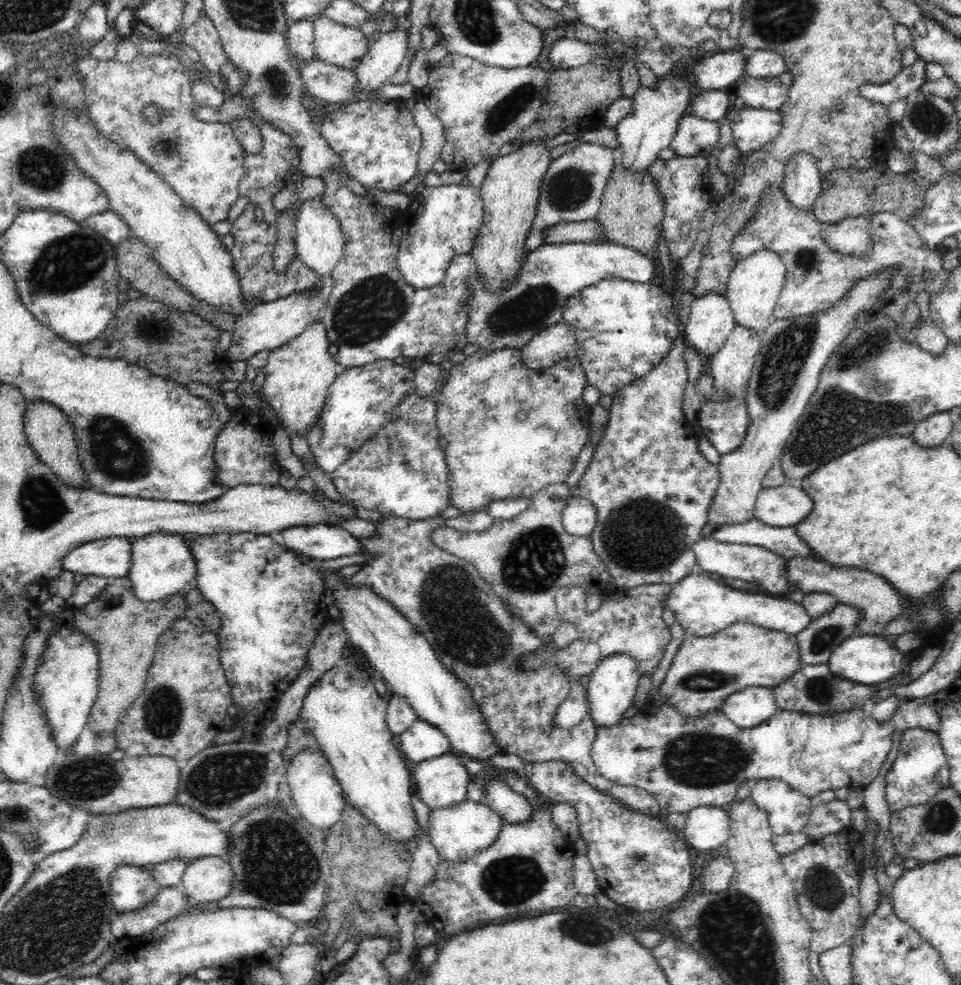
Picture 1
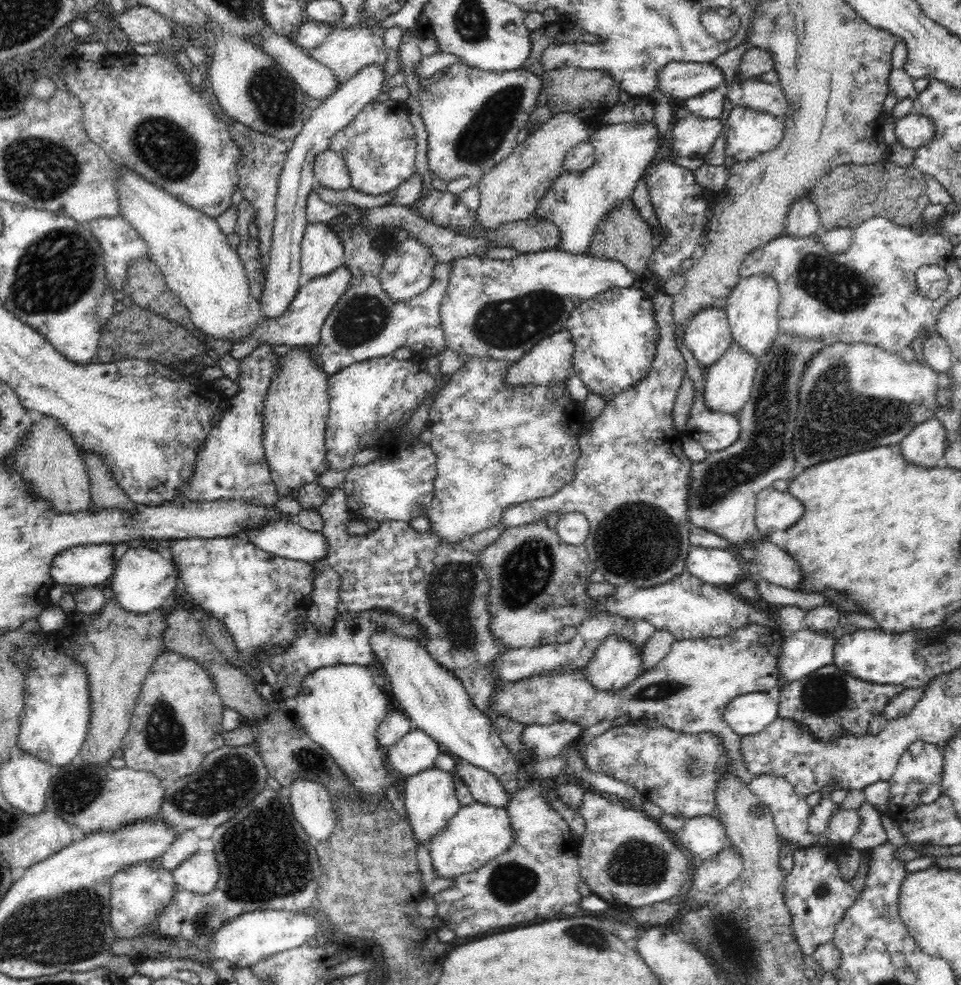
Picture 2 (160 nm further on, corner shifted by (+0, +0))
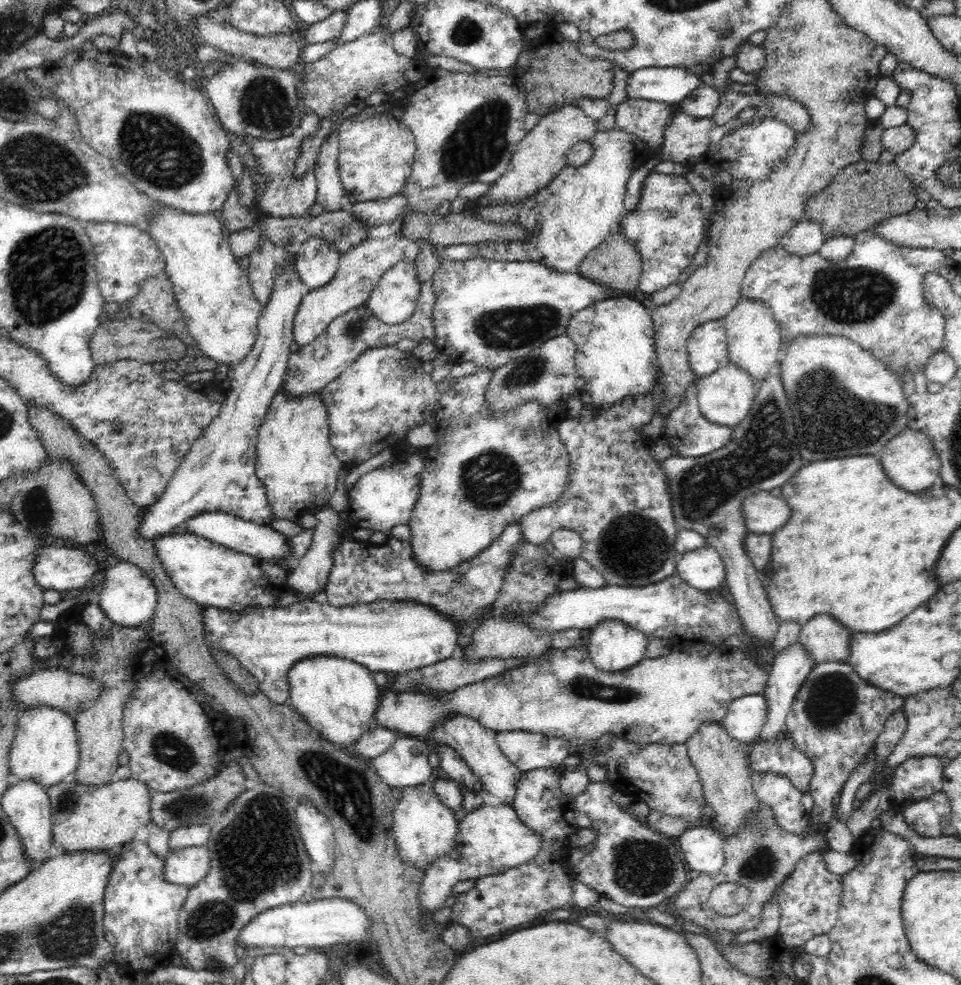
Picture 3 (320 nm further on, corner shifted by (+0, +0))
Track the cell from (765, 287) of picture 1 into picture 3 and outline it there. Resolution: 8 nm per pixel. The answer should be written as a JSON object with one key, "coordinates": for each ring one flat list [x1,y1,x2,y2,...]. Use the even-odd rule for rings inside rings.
{"coordinates":[[740,298,740,302,728,312,724,325,728,337,729,364,746,371,758,386,778,363,778,350,782,341,781,325,774,320,772,311,765,302,745,298]]}

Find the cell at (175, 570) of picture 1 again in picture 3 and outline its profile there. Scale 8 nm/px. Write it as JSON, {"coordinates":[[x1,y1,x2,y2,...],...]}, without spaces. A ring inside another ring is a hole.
{"coordinates":[[120,561,114,566,107,567,102,576,103,587,97,600,99,607,113,624,132,628,132,626,148,625,152,621,157,603,157,590,150,577,144,574,141,568]]}

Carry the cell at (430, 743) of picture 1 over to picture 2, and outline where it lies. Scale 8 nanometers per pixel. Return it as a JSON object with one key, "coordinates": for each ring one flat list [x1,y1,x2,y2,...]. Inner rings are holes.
{"coordinates":[[412,728,396,744,385,748,387,766,404,778,434,767,439,754,440,746,431,736]]}

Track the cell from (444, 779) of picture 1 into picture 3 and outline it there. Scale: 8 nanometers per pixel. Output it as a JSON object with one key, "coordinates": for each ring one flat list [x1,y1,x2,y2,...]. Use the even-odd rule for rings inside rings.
{"coordinates":[[432,780,422,782,418,786,406,786,401,789,402,798,396,803,393,812,394,838,400,853,400,859,412,869,426,870,442,856,453,852,458,833,458,821,453,809,448,808,433,789]]}

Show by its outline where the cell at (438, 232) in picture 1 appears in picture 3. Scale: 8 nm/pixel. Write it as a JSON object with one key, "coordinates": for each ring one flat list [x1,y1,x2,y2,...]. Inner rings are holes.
{"coordinates":[[400,260,380,276,365,306,381,322,400,324,414,314,420,289,415,262]]}

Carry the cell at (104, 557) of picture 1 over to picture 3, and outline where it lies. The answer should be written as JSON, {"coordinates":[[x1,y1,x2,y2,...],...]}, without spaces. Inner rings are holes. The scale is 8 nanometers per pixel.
{"coordinates":[[52,544,35,556,32,576,42,590,78,590,92,585,102,574,100,563,80,546]]}

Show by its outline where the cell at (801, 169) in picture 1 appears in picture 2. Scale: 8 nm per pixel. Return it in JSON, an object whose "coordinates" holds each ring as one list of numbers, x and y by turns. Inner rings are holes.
{"coordinates":[[804,194,790,204,783,234,806,238,816,234,818,226,820,226,820,219,817,204,809,199,809,194]]}

